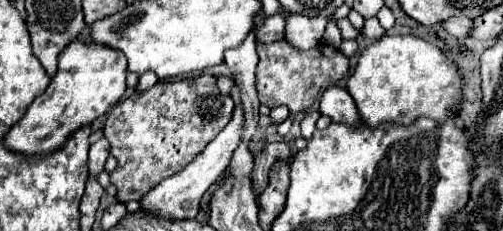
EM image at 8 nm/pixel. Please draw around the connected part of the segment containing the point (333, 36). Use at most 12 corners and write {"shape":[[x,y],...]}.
{"shape":[[329,21],[323,45],[339,47],[341,33],[337,23]]}

